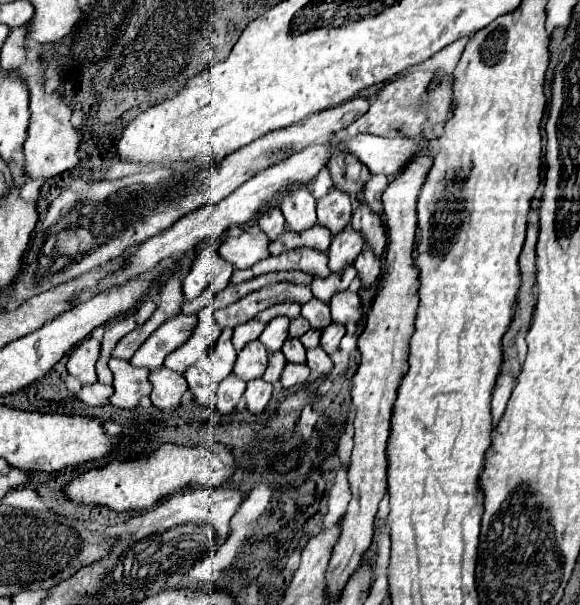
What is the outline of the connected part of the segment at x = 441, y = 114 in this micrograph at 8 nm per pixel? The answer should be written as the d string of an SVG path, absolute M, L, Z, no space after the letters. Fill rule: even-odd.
M409 71L405 77L385 83L385 87L371 101L367 113L363 113L357 121L353 121L347 127L347 133L349 135L373 133L381 137L415 137L415 135L425 135L429 139L437 137L439 125L443 125L451 117L453 77L441 71L441 83L435 87L431 95L427 95L427 85L431 79L433 79L433 71ZM411 127L419 127L419 129L411 129Z

